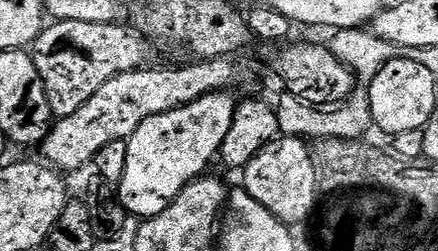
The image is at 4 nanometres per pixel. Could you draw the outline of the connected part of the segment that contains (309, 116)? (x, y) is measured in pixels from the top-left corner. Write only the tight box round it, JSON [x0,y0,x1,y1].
[275,30,390,140]

